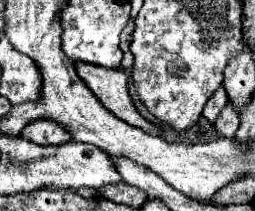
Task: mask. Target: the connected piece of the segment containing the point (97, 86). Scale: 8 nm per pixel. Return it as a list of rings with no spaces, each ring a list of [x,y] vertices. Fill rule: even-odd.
[[[79,62],[77,74],[113,116],[117,116],[119,120],[125,120],[135,128],[141,128],[147,134],[161,136],[161,128],[145,120],[137,112],[127,90],[127,74],[123,70],[107,70],[103,66]]]

